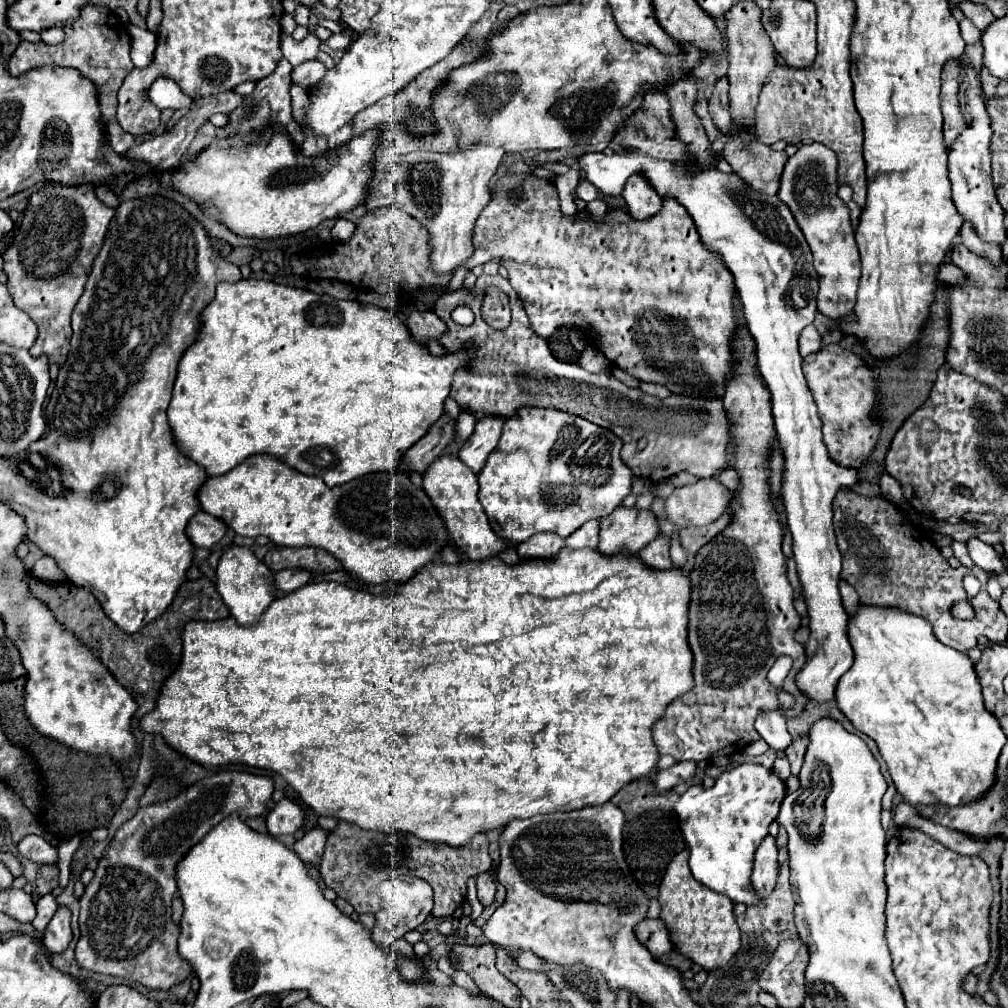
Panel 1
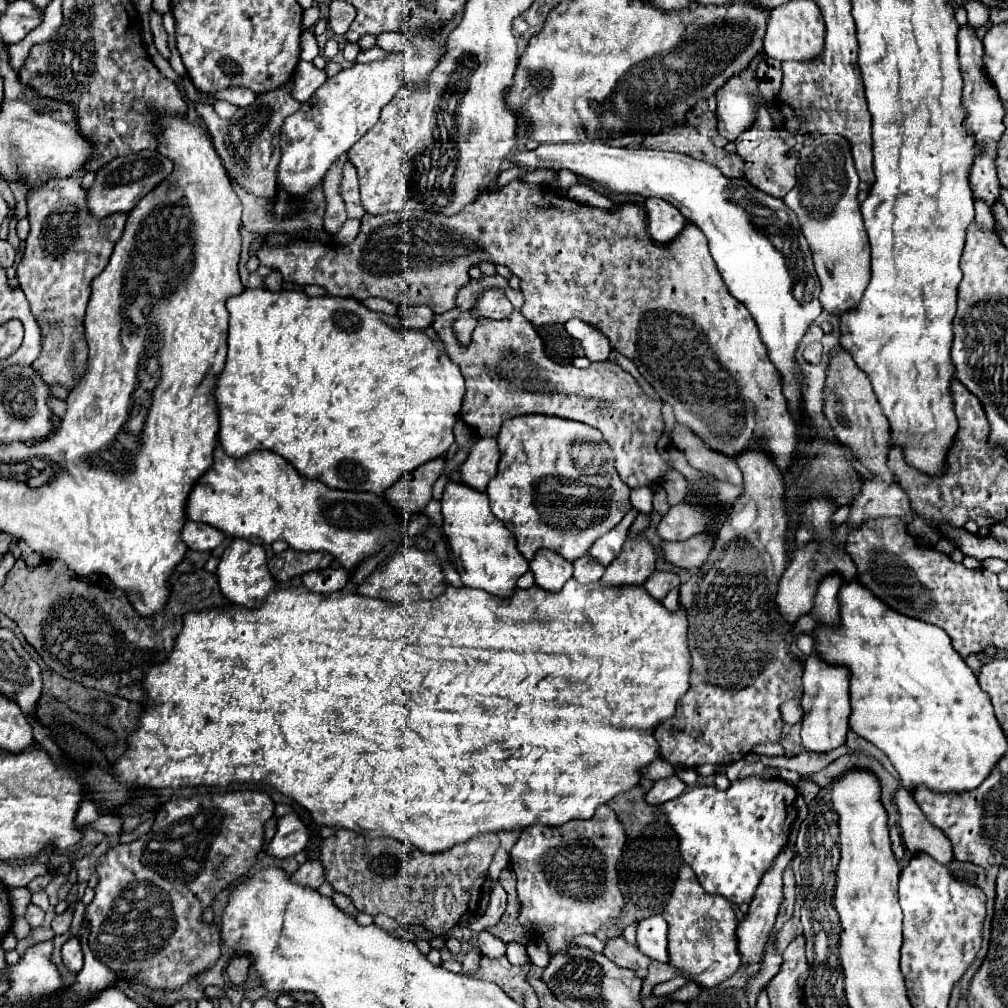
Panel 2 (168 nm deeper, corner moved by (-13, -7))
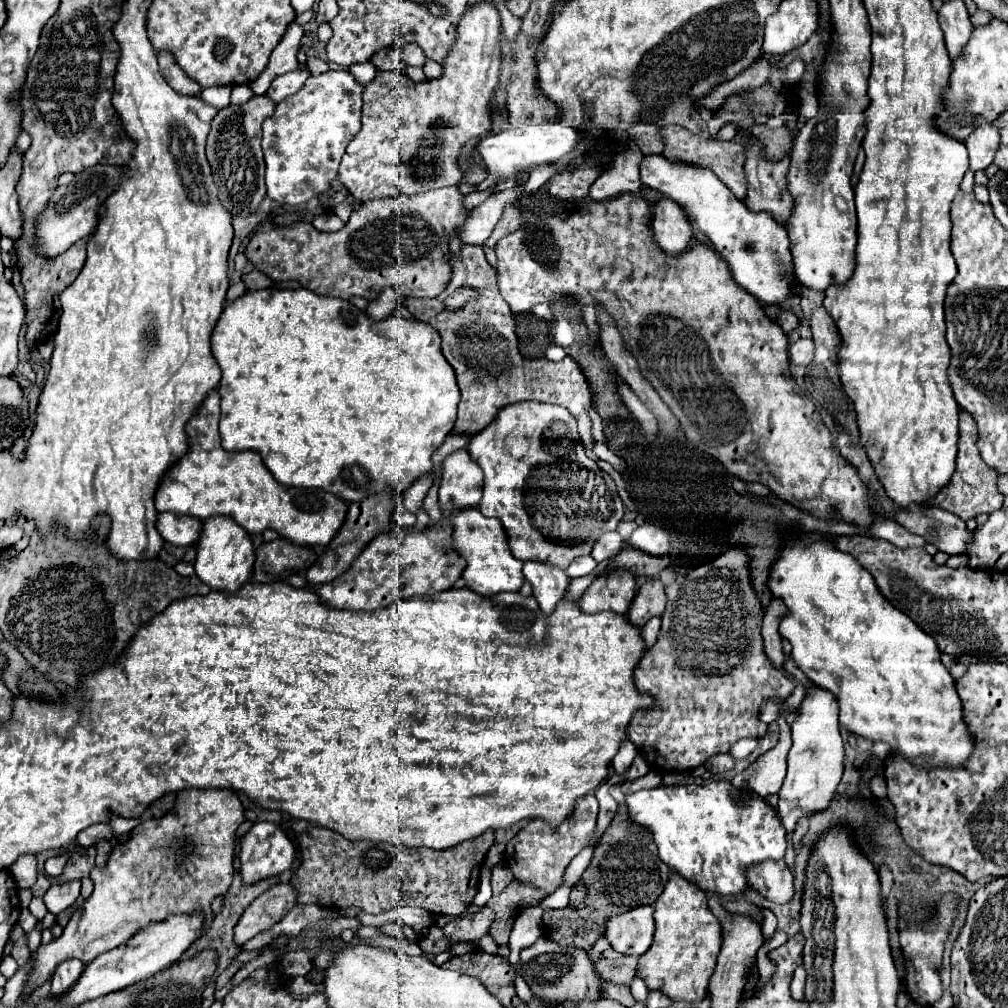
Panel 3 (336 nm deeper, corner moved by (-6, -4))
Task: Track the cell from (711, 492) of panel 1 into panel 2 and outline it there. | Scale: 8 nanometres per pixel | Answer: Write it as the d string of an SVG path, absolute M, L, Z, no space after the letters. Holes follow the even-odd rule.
M680 503L676 507L670 507L670 511L662 517L656 529L660 539L664 541L686 541L692 535L698 535L700 531L704 531L704 525L714 513L716 509Z

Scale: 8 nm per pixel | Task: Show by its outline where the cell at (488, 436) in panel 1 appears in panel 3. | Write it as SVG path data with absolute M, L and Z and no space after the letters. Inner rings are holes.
M467 448L453 452L445 462L443 462L443 478L441 478L441 488L439 488L439 504L443 512L451 512L453 508L471 508L477 506L481 500L481 486L483 486L483 470L475 460L471 460L471 454Z

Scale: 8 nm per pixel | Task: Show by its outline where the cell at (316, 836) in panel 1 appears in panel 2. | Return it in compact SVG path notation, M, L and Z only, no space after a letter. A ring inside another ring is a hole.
M306 861L296 873L290 875L290 879L304 887L318 889L324 883L324 867L320 861Z

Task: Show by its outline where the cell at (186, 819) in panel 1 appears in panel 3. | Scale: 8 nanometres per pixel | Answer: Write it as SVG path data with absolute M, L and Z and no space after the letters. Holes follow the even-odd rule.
M181 790L175 806L163 818L151 818L139 824L129 840L119 842L103 868L91 870L95 884L93 894L75 910L61 938L41 946L33 954L37 968L27 982L23 996L29 996L35 986L45 982L55 966L67 958L79 958L83 964L99 954L113 950L139 928L153 922L163 922L171 914L201 914L201 936L207 934L215 914L211 900L225 894L233 880L233 854L237 828L245 822L245 806L231 790Z

